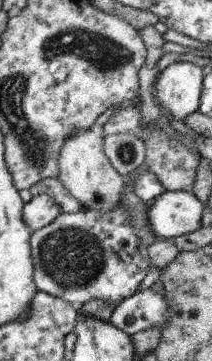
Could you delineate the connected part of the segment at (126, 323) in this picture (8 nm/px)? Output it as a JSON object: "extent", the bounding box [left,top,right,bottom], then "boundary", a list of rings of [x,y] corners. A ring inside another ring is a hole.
{"extent":[109,289,169,336],"boundary":[[[147,289],[118,302],[112,310],[109,322],[131,336],[144,328],[165,326],[169,304],[162,294]]]}

